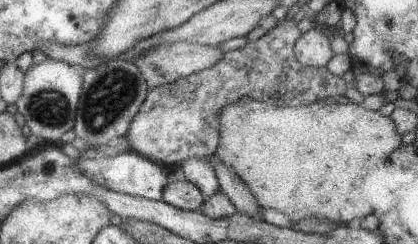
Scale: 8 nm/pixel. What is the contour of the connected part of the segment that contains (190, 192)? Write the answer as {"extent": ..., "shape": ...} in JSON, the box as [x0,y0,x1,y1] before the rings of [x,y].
{"extent":[160,180,204,211],"shape":[[[188,180],[175,181],[165,185],[160,201],[176,209],[196,211],[202,207],[204,197],[198,186]]]}

